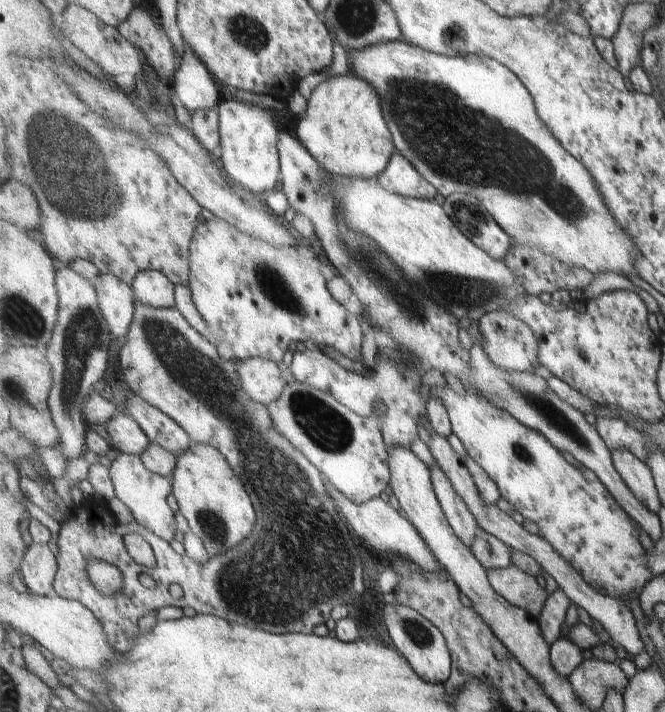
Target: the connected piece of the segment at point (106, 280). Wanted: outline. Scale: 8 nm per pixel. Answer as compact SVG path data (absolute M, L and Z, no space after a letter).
M100 273L94 283L101 310L108 322L111 340L124 340L136 312L137 298L132 285L113 273Z

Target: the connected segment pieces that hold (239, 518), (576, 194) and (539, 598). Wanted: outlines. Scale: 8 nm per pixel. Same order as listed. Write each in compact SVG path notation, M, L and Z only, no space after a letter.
M196 444L190 448L178 458L172 480L179 512L187 520L190 530L203 540L211 556L241 544L253 532L257 514L250 492L243 486L241 477L231 470L223 453L214 446Z
M393 40L393 42L380 42L374 45L366 46L362 49L345 49L350 61L350 72L355 77L366 80L372 87L376 89L381 96L382 109L388 127L392 130L396 150L408 158L413 166L446 198L452 193L463 192L478 198L485 208L496 219L497 224L505 230L505 232L515 240L516 245L529 245L533 248L541 249L549 256L559 259L561 262L567 263L571 267L585 269L593 274L603 274L603 272L613 272L628 280L635 276L640 276L638 269L638 261L642 256L640 248L634 241L632 234L626 231L626 228L616 219L610 206L606 203L604 192L600 189L596 178L588 169L588 166L573 156L564 144L553 134L550 128L543 124L543 120L537 114L535 102L531 92L525 88L525 84L517 78L517 74L505 66L504 63L485 55L459 55L457 58L449 58L443 54L437 54L422 46L417 46L412 42L403 42L401 40Z
M511 564L507 568L488 570L487 578L493 590L505 600L523 610L528 610L533 618L539 619L550 594L537 582L535 576Z

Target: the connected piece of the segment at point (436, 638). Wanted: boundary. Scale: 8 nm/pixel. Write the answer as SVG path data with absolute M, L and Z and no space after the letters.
M391 604L385 608L384 623L388 628L389 640L393 638L397 650L401 651L417 670L421 670L425 678L433 682L447 682L452 673L452 653L448 640L434 622L419 614L413 607Z

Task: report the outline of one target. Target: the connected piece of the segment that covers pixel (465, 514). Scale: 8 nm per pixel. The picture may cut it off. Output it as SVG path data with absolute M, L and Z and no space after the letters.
M431 468L432 481L441 506L453 527L454 533L471 549L480 528L468 504L459 496L447 473L440 468Z

